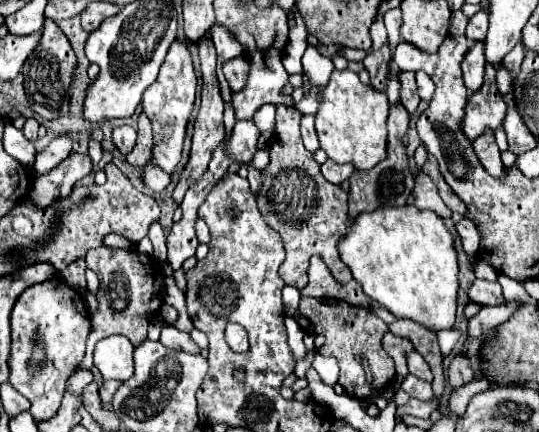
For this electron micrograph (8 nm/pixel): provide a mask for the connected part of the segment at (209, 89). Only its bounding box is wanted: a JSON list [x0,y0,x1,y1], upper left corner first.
[174,39,226,203]

